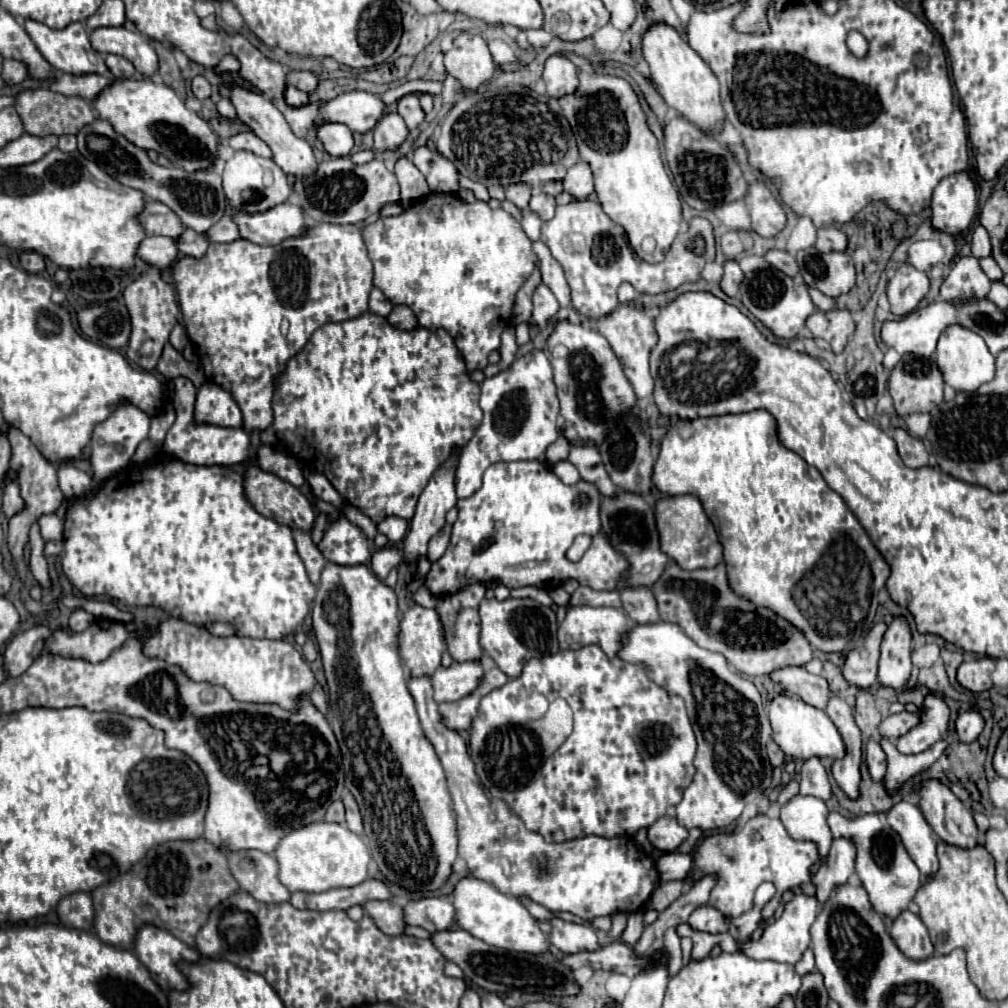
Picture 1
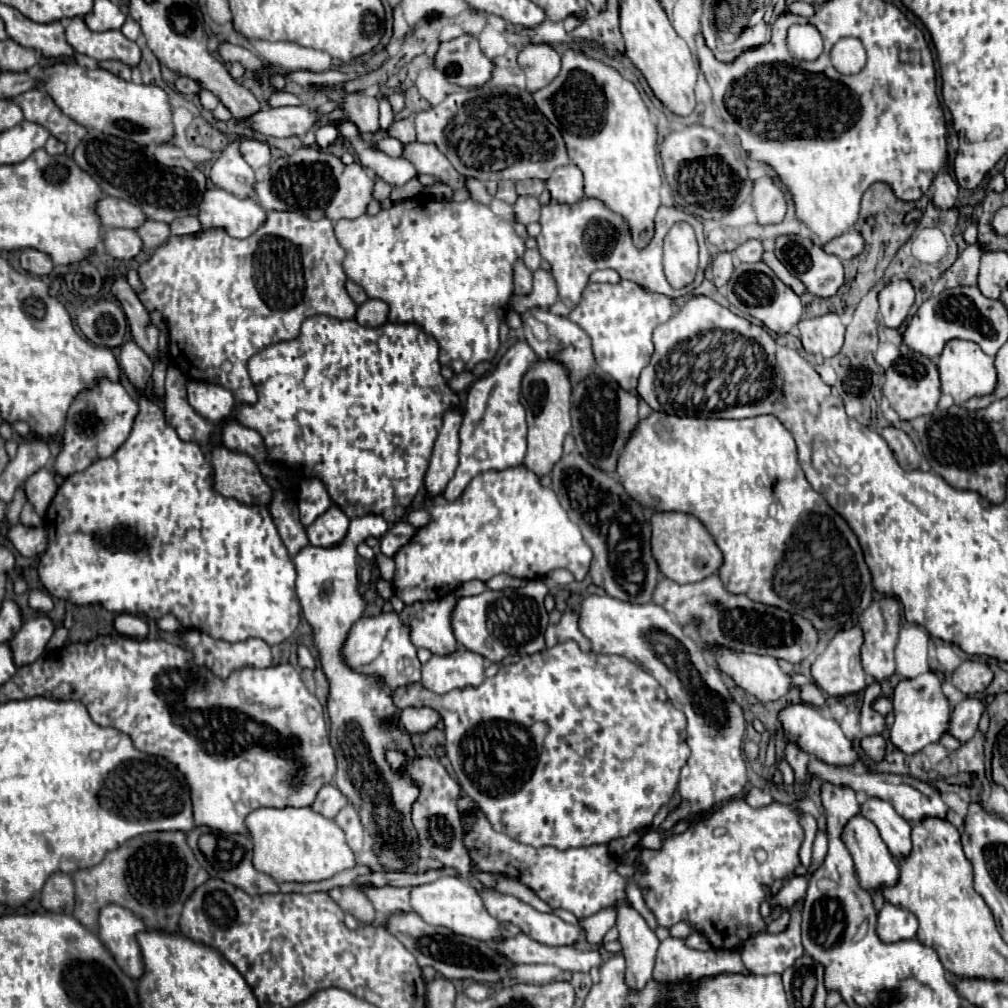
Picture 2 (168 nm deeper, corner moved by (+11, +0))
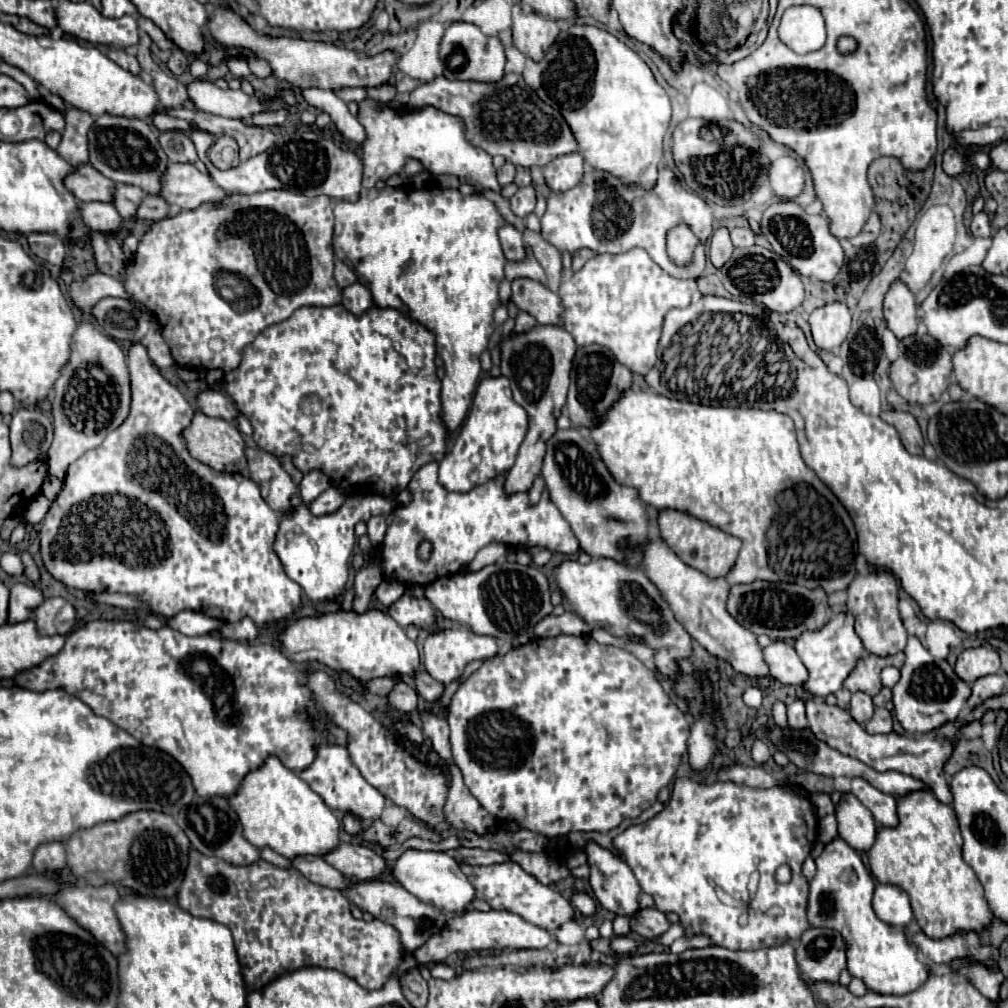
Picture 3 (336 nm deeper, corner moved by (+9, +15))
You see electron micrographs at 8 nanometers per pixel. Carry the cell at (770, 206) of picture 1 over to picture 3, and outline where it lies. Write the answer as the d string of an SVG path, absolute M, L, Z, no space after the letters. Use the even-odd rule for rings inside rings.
M793 156L777 158L769 170L769 182L777 196L785 200L793 200L801 194L805 184L805 168Z

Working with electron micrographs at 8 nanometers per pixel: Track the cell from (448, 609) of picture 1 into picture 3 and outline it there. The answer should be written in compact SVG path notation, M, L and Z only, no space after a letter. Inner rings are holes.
M403 594L401 600L393 602L387 608L387 612L403 628L409 626L409 624L415 624L417 628L423 628L423 630L437 630L435 608L431 606L431 602L427 598L417 600L413 596L409 596L409 594Z

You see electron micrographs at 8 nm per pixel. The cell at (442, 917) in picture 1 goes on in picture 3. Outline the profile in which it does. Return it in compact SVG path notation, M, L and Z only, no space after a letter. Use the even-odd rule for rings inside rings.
M341 842L341 848L337 848L337 852L329 852L329 856L321 858L333 864L339 872L353 876L355 880L371 880L387 872L385 860L363 844Z

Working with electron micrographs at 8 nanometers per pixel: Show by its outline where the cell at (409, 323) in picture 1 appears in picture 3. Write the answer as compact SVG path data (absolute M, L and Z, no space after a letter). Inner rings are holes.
M357 282L357 284L351 284L349 288L341 290L341 304L349 312L353 312L355 316L359 316L361 312L365 312L367 308L373 306L373 298L371 298L369 288Z

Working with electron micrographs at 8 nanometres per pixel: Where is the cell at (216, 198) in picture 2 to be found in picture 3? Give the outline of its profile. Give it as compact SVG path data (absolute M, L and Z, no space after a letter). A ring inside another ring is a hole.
M175 162L161 174L159 196L173 208L197 208L205 202L219 202L225 194L225 190L207 174L201 174L193 164Z

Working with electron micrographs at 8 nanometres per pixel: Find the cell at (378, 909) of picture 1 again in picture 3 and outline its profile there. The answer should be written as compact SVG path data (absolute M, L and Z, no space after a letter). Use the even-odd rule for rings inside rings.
M297 856L297 860L291 860L291 864L315 884L337 890L345 890L349 886L345 876L339 870L335 870L331 864L327 864L321 856Z

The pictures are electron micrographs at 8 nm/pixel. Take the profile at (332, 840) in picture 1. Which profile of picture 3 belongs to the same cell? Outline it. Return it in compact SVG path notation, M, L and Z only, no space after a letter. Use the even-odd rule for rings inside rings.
M267 756L261 768L255 768L253 772L247 772L237 788L237 792L229 798L233 810L239 816L239 822L243 826L243 836L257 848L269 846L277 854L283 854L285 858L295 858L303 854L325 854L333 850L339 844L339 820L333 816L333 812L325 806L321 796L317 796L305 780L301 780L293 770L285 768L277 756Z

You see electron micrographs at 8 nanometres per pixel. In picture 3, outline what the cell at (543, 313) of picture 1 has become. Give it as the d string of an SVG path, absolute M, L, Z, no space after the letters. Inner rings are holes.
M505 222L501 228L499 228L499 240L501 240L501 248L503 248L503 254L505 258L509 260L521 260L525 256L525 244L523 244L523 238L521 238L521 232Z

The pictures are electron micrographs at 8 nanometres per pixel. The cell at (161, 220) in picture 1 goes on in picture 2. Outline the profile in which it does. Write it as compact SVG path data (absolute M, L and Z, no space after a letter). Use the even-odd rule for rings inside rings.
M103 197L97 205L97 213L101 217L103 227L107 229L125 227L137 231L147 221L147 215L143 215L141 207L135 207L133 203L115 197Z

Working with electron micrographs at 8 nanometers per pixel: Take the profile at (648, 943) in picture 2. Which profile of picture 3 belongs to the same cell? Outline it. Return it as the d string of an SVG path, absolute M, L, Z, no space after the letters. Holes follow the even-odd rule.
M589 842L585 846L585 854L587 854L589 870L591 870L589 884L595 892L595 898L601 902L601 906L619 914L619 916L633 916L641 908L637 902L641 890L639 890L639 884L637 884L631 868L621 858L617 858L611 850L599 846L597 842Z

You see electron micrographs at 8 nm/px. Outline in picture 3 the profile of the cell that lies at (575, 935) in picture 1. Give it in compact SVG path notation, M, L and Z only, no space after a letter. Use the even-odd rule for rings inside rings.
M509 860L491 866L471 866L467 862L459 862L459 866L465 872L465 876L469 876L469 882L477 892L477 898L485 900L493 910L515 912L527 922L545 930L555 930L573 918L571 902L565 900L559 892L555 892L551 886L541 884L535 876L529 876L517 862Z

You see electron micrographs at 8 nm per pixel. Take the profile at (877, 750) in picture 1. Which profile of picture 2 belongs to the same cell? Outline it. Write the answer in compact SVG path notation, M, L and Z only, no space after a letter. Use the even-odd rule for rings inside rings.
M881 735L863 737L863 739L861 739L861 747L863 747L865 755L867 755L871 761L875 761L875 763L879 763L879 761L883 759L883 755L885 755L885 741L883 741Z

